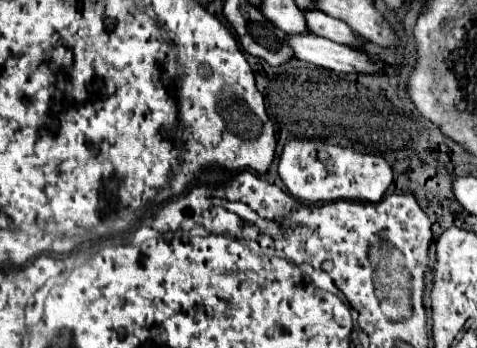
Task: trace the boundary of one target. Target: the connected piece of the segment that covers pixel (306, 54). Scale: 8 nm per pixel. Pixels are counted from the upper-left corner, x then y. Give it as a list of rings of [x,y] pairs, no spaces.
[[[312,33],[286,35],[286,43],[292,47],[296,59],[302,59],[326,69],[334,69],[342,73],[362,73],[362,71],[384,69],[380,61],[370,61],[364,53]]]

